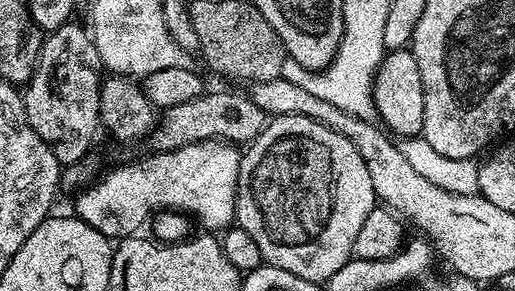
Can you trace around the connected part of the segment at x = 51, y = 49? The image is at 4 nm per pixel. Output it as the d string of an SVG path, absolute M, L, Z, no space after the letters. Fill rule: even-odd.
M70 21L59 29L48 32L42 38L37 68L23 91L25 112L31 129L35 129L35 133L39 133L43 141L47 141L51 153L55 153L55 157L62 165L77 163L90 154L89 146L92 145L101 122L100 91L103 79L102 76L97 76L97 67L99 71L102 62L99 49L95 49L92 34L82 27L76 21Z

